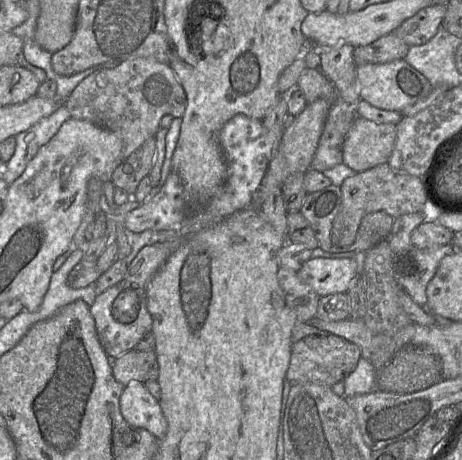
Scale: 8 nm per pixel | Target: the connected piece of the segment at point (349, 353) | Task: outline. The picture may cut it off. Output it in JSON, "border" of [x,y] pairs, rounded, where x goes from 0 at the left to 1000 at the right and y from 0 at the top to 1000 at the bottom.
{"border":[[[643,700],[630,733],[630,778],[619,824],[630,837],[684,833],[719,841],[771,800],[781,759],[766,746],[695,717],[669,700]]]}

